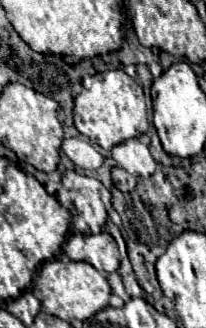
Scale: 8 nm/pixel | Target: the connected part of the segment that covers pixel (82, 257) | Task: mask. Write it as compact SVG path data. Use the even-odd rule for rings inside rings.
M106 231L100 232L100 235L80 235L74 233L68 237L64 245L64 253L72 261L86 261L94 265L98 271L114 273L120 267L119 249L114 237Z

